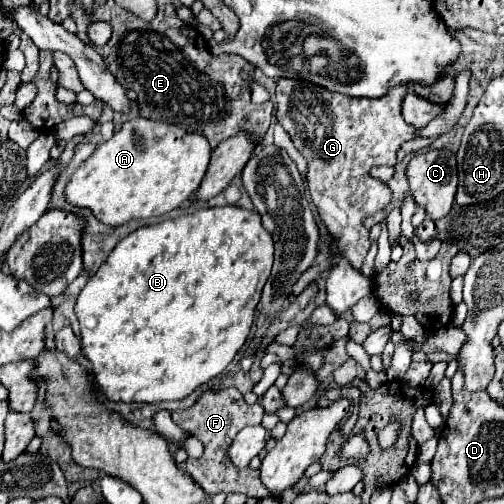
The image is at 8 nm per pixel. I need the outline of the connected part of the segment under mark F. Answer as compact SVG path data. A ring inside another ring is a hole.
M225 389L225 391L205 391L205 395L197 401L195 407L191 407L189 411L179 411L173 413L173 421L183 427L185 431L189 431L193 437L197 437L199 441L203 441L205 445L205 453L199 459L187 459L185 461L185 471L193 477L193 481L197 485L203 487L203 491L207 495L215 495L215 493L243 493L247 497L255 497L255 499L263 499L269 497L271 493L267 493L267 489L263 487L261 479L257 479L257 471L253 471L251 467L239 469L235 465L231 465L229 457L227 457L227 449L231 445L231 439L247 425L261 425L261 417L263 417L263 407L259 403L255 403L253 407L245 403L243 395L237 389Z

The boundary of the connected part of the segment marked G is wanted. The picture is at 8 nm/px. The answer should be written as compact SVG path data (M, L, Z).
M279 79L277 91L275 91L275 115L283 129L289 133L291 141L303 153L307 159L309 171L307 171L307 187L311 193L311 199L317 207L319 217L327 225L327 229L337 237L339 251L347 255L347 259L357 259L353 265L361 269L363 259L371 247L369 243L369 229L363 227L363 219L367 215L373 215L375 211L385 209L391 203L391 191L385 183L379 179L373 179L369 175L369 169L373 165L395 166L397 164L397 149L401 143L415 139L417 131L411 129L401 117L401 101L407 93L407 85L399 85L399 89L391 89L387 97L381 99L349 99L337 93L327 93L325 89L319 89L307 81L291 81L291 79Z

